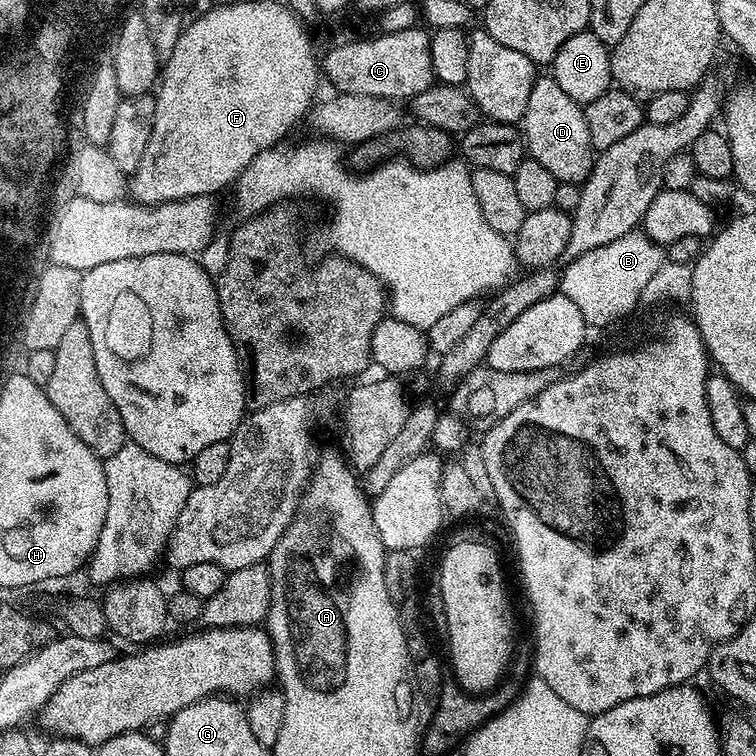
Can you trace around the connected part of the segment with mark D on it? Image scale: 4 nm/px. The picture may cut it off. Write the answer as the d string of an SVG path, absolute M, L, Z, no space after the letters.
M537 75L530 90L530 102L526 102L522 135L527 155L542 162L542 166L554 174L557 182L583 185L592 173L594 149L590 142L590 130L586 127L584 109L574 102L574 98L570 98L570 94L566 94L566 90L551 75Z

